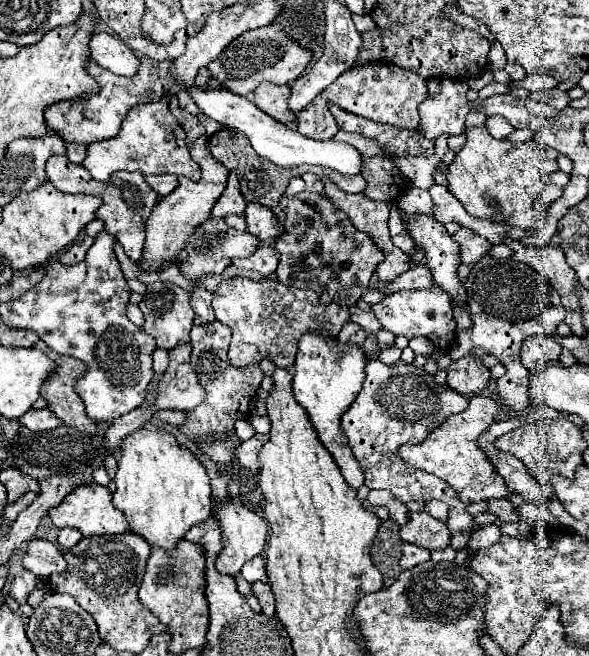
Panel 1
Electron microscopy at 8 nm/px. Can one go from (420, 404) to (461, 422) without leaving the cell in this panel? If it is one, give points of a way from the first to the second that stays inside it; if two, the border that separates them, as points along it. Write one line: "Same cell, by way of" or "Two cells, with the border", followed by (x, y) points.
Two cells, with the border (399, 455), (402, 445), (422, 443), (450, 415), (461, 413), (466, 409), (471, 401), (470, 398)

